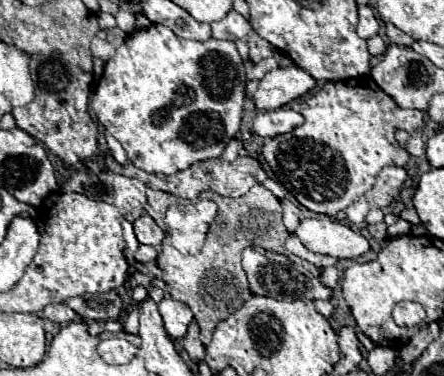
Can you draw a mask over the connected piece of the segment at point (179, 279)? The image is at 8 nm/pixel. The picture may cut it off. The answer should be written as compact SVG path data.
M255 184L241 198L223 198L213 192L209 198L217 204L219 216L213 224L209 224L201 252L185 256L179 254L171 244L163 244L157 258L157 266L163 272L161 278L167 284L167 292L171 298L181 300L191 308L201 328L201 342L205 346L211 342L215 326L229 318L237 308L241 308L245 300L251 298L247 276L241 268L241 252L249 244L261 244L263 248L269 248L269 240L275 240L275 250L279 250L283 240L289 238L289 232L281 222L281 202L263 184Z

